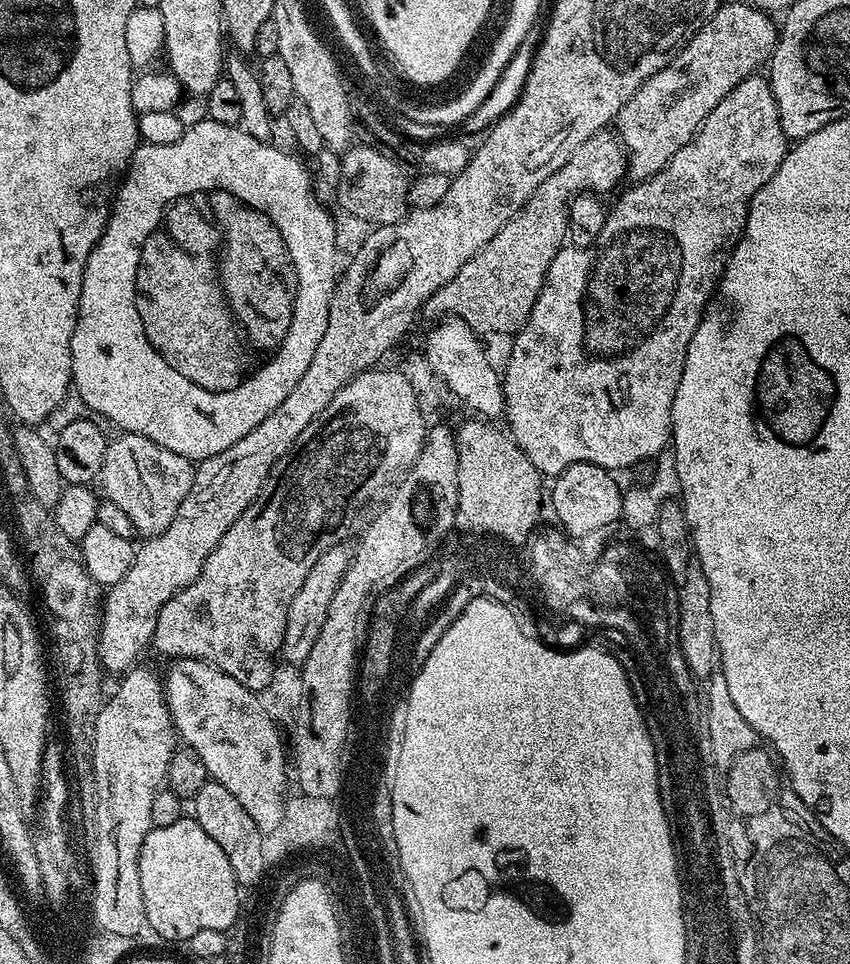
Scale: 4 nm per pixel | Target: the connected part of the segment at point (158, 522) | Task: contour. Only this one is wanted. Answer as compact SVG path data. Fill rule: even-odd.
M125 432L117 437L117 440L116 437L109 439L106 459L102 462L98 477L98 484L104 487L103 495L125 512L141 537L162 534L162 530L174 522L174 514L178 514L182 498L190 494L196 473L193 461L133 432Z

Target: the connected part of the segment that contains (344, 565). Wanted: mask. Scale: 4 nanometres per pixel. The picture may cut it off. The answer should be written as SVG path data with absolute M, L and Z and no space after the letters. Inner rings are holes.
M341 542L326 550L326 554L322 554L322 558L318 558L318 562L310 566L310 574L306 574L298 594L294 594L294 602L290 602L282 656L296 666L303 665L305 658L310 654L310 649L314 647L314 642L318 639L318 633L326 623L326 614L330 614L330 602L334 602L334 590L338 590L353 558L348 546L347 543Z

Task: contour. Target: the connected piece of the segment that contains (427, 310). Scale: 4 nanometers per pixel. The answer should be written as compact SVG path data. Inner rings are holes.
M605 130L586 138L586 142L582 142L582 146L578 146L578 150L574 150L574 154L566 158L566 163L558 166L558 170L554 170L554 174L550 174L550 178L546 178L546 182L538 186L538 190L534 190L526 206L522 206L522 210L514 214L514 218L510 218L510 222L506 222L506 226L502 226L502 230L498 230L498 234L494 234L494 238L490 238L490 242L486 242L486 246L482 246L482 250L478 250L478 254L474 254L474 258L470 258L470 262L466 262L466 266L462 266L462 270L458 270L458 274L450 278L450 282L446 282L446 286L442 286L424 303L423 315L428 315L432 322L441 318L461 320L481 338L511 337L520 332L530 318L530 310L534 310L534 302L548 279L550 262L554 262L561 248L565 247L568 236L568 208L573 200L581 194L615 193L621 187L620 179L625 179L627 168L628 158L619 136Z

